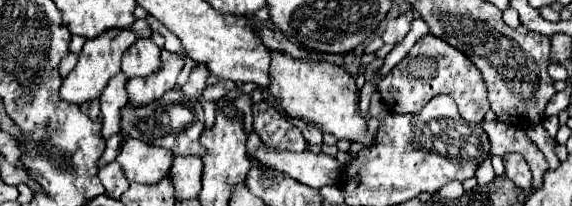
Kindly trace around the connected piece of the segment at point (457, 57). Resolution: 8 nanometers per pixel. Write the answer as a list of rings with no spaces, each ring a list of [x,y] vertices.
[[[432,34],[420,38],[410,50],[410,54],[378,80],[378,92],[386,108],[396,114],[418,112],[438,94],[450,96],[466,122],[480,124],[490,108],[486,98],[486,84],[478,68],[460,50],[452,48],[450,44]]]

